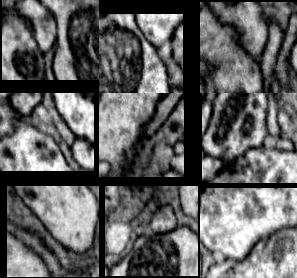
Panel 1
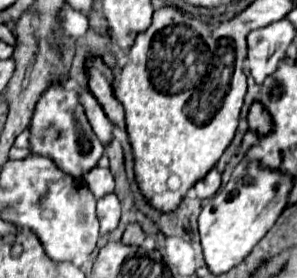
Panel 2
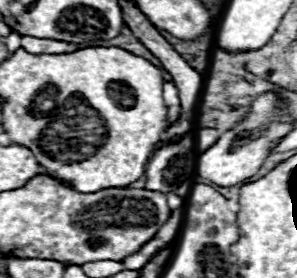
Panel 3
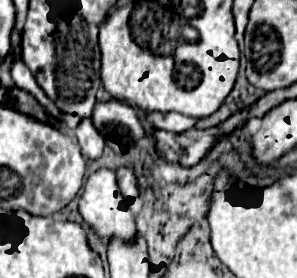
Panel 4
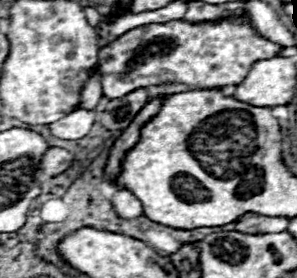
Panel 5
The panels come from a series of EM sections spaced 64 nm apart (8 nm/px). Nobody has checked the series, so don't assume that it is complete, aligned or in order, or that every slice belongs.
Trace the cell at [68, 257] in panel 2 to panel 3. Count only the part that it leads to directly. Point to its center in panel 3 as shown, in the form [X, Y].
[195, 221]

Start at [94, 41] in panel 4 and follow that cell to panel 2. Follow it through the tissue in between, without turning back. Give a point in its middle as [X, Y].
[60, 129]

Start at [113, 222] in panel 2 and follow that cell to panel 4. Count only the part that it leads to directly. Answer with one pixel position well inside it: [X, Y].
[91, 140]

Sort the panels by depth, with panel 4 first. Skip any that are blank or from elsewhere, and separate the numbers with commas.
4, 3, 5, 1, 2

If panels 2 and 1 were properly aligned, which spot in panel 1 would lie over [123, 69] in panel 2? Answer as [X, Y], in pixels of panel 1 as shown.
[164, 78]

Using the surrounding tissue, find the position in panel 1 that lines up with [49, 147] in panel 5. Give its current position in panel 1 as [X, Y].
[177, 215]

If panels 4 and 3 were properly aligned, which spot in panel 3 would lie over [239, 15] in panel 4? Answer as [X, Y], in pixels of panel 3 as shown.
[46, 52]

